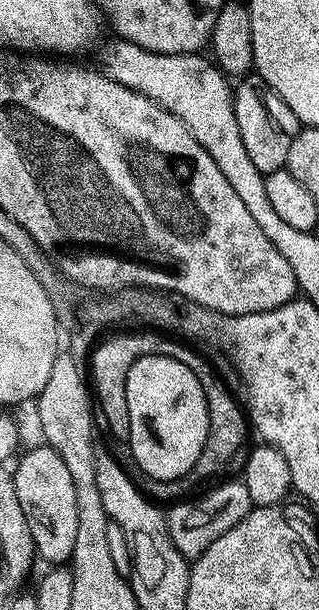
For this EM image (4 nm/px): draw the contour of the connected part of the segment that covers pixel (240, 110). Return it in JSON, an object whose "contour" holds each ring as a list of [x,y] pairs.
{"contour":[[[258,75],[249,76],[237,85],[240,86],[234,89],[234,113],[238,119],[238,129],[242,131],[242,143],[246,143],[246,153],[253,160],[254,167],[258,167],[258,171],[265,175],[285,168],[290,155],[290,143],[302,128],[300,120]]]}

